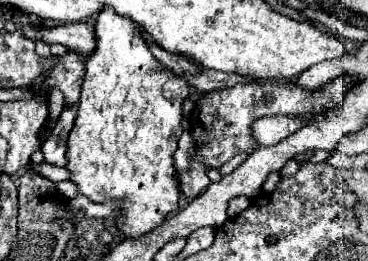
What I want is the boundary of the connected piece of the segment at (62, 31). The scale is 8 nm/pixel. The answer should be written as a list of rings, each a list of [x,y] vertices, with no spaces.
[[[86,21],[78,23],[62,23],[56,27],[32,27],[32,25],[22,25],[20,33],[32,41],[44,41],[48,45],[60,43],[66,45],[68,49],[74,49],[78,55],[90,55],[92,49],[96,47],[94,43],[94,27]]]

